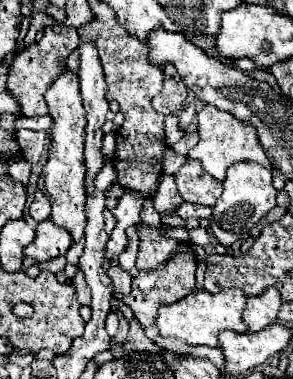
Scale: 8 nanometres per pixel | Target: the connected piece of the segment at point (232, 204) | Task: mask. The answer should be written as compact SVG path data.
M237 162L227 170L227 178L223 182L225 190L213 206L211 222L221 226L227 232L237 234L239 238L247 238L249 230L259 224L259 220L275 208L275 188L271 184L271 170L263 168L255 162Z

